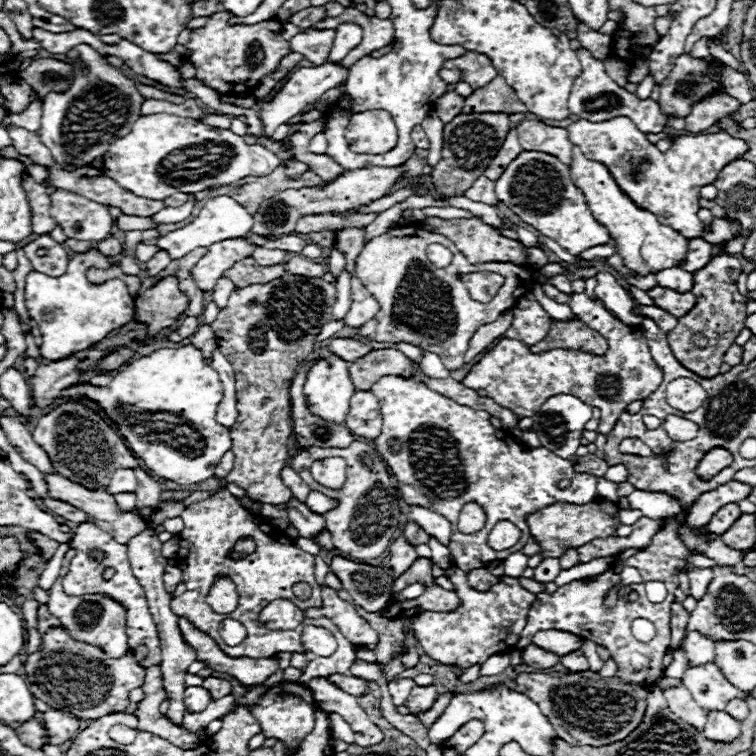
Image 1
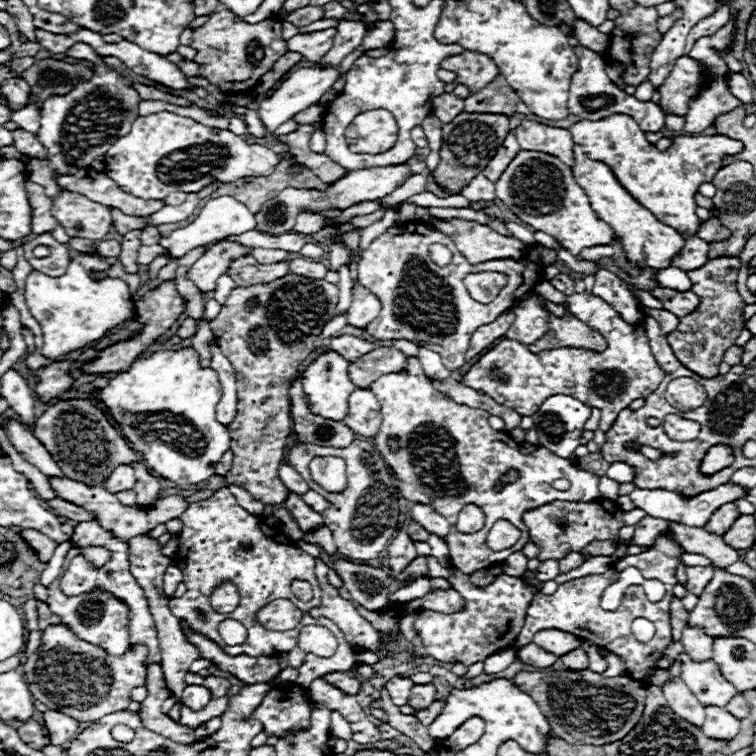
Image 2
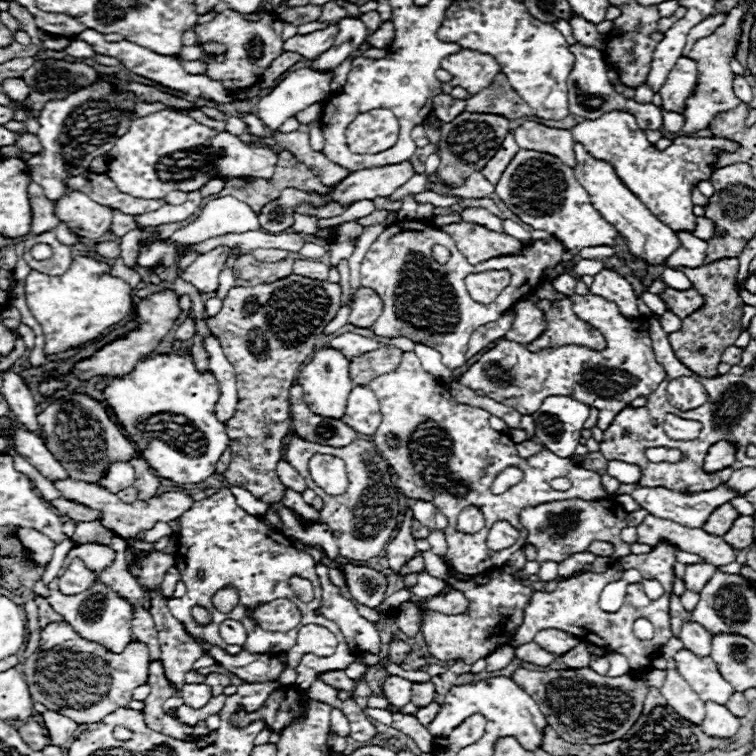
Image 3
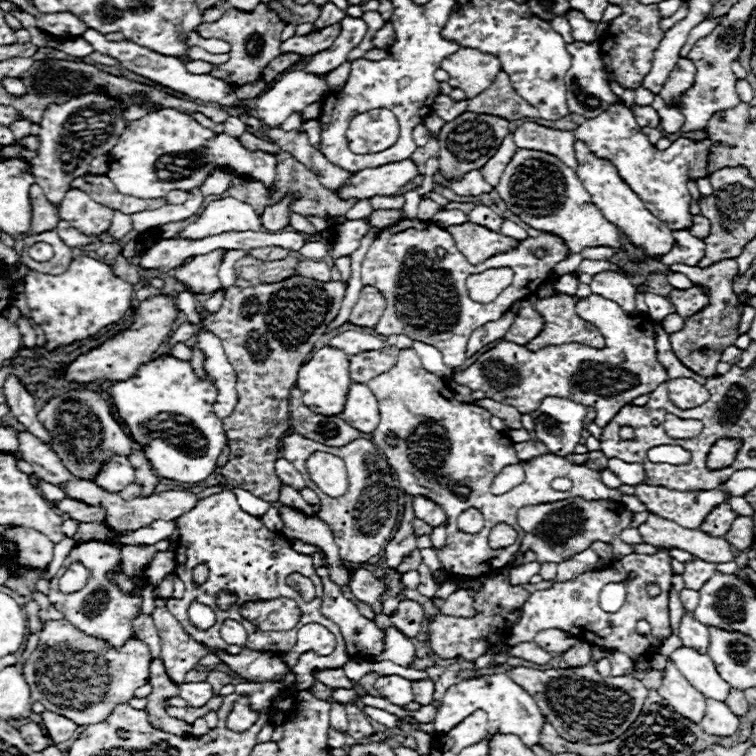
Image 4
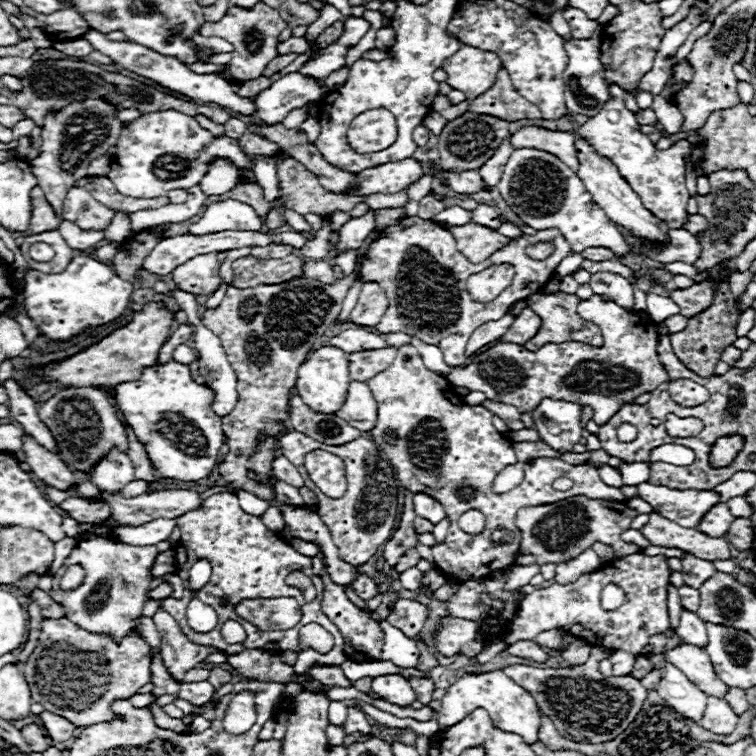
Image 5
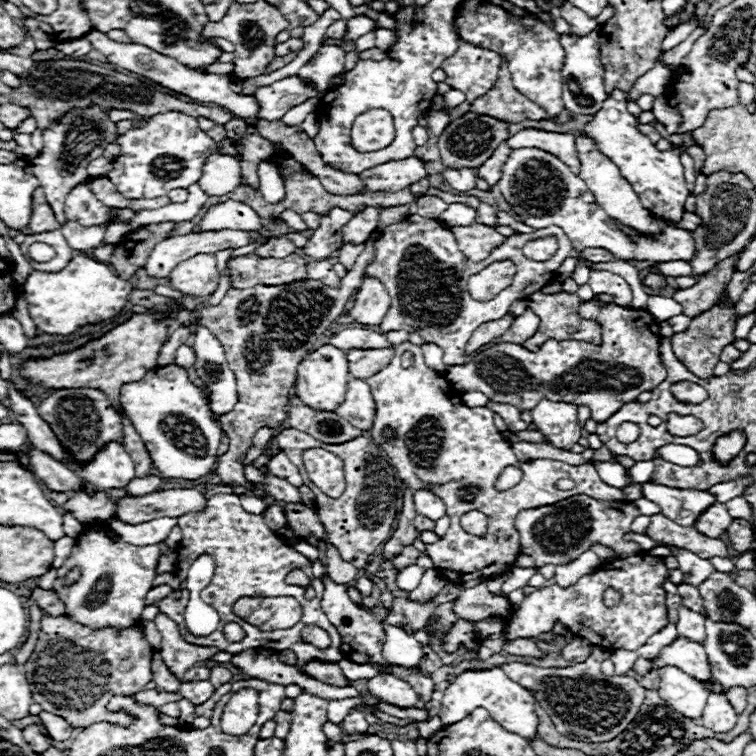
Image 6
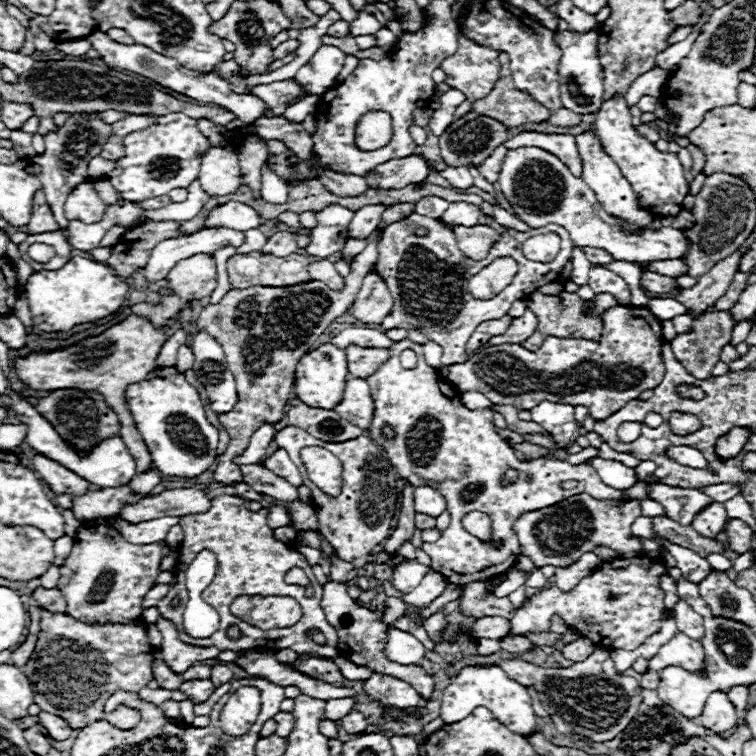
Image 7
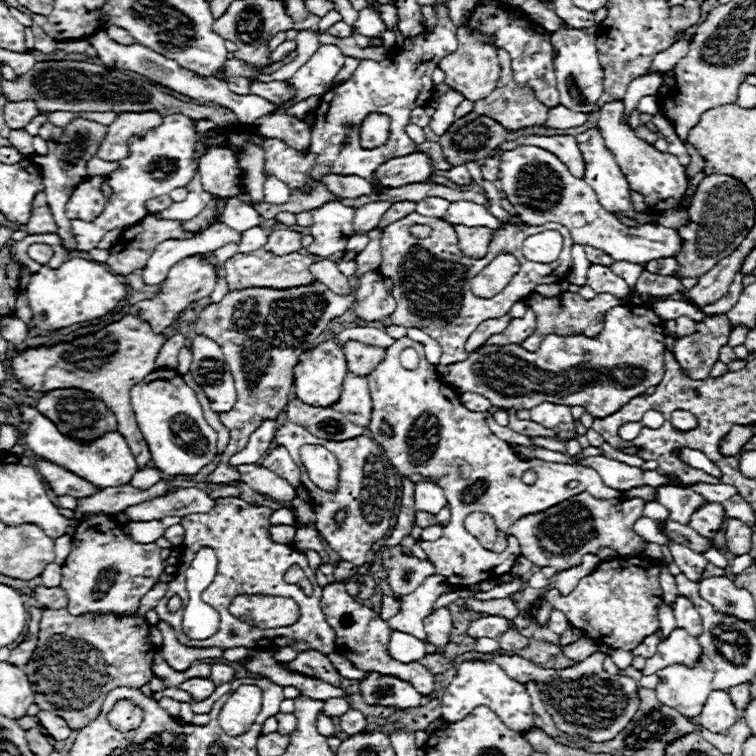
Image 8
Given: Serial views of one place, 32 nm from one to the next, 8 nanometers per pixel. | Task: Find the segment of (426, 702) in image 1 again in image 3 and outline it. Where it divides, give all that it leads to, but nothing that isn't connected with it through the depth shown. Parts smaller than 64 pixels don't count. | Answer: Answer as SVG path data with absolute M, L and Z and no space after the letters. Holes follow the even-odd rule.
M422 682L422 684L412 684L412 704L416 704L418 708L428 706L430 702L434 702L434 684L432 682Z

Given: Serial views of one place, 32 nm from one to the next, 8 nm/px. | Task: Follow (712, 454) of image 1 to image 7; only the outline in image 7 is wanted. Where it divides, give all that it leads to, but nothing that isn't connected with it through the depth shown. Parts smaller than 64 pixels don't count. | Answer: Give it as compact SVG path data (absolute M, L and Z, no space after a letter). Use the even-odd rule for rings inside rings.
M734 428L732 432L728 432L728 436L720 438L718 444L716 444L716 454L722 458L722 460L728 460L732 456L738 456L740 450L744 448L748 440L748 430L742 430L742 428Z

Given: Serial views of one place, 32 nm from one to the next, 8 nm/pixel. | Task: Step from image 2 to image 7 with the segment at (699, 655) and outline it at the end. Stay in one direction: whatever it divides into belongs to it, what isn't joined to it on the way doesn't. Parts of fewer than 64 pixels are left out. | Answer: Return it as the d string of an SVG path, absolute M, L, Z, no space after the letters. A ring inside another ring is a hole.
M684 600L676 604L676 626L678 632L684 632L686 636L692 636L692 640L702 640L704 636L704 620L700 614L696 614Z

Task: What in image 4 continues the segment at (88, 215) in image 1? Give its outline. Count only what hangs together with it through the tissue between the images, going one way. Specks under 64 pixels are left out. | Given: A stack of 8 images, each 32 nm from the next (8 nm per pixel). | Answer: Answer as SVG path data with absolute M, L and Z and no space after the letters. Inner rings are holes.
M68 190L58 206L60 220L74 224L74 228L78 232L84 232L86 236L104 234L110 228L112 214L114 214L112 208L94 202L82 190Z

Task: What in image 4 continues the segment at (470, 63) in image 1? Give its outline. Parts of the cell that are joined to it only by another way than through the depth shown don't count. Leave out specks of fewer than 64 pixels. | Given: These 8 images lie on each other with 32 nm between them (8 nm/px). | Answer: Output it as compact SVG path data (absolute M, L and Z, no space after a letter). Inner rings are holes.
M462 46L460 52L442 60L442 70L450 74L452 88L462 88L468 98L474 98L494 82L502 68L496 56Z

